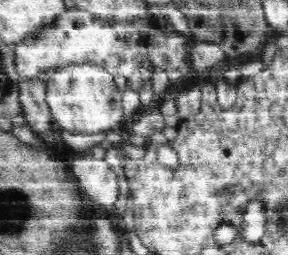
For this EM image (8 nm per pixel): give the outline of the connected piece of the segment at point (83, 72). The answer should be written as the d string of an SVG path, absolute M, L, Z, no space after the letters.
M90 62L58 68L46 80L46 101L52 118L59 129L72 133L95 134L118 127L123 120L121 96L110 71Z

